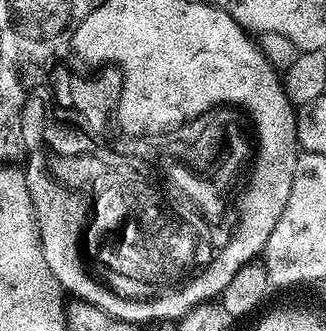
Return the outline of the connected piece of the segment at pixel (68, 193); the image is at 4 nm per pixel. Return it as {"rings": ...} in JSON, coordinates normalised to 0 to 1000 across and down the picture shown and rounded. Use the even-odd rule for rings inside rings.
{"rings":[[[95,287],[77,329],[77,432],[89,438],[89,459],[80,462],[71,492],[77,544],[83,547],[83,577],[95,592],[98,625],[110,637],[113,686],[123,695],[126,749],[135,752],[132,776],[141,779],[144,807],[156,813],[156,825],[169,831],[169,843],[181,849],[190,876],[202,882],[215,867],[242,873],[239,885],[255,891],[258,915],[282,915],[301,927],[347,927],[347,940],[359,940],[359,952],[371,952],[371,912],[353,903],[347,891],[325,891],[313,879],[285,879],[279,849],[248,849],[242,813],[236,813],[236,776],[230,776],[230,728],[242,710],[242,686],[248,686],[248,644],[264,619],[264,604],[236,589],[236,577],[212,565],[175,565],[163,544],[147,544],[138,529],[138,505],[126,505],[126,465],[132,456],[113,453],[120,432],[120,402],[95,402],[89,390],[92,350],[89,341],[144,341],[144,311],[138,311],[120,287]]]}

